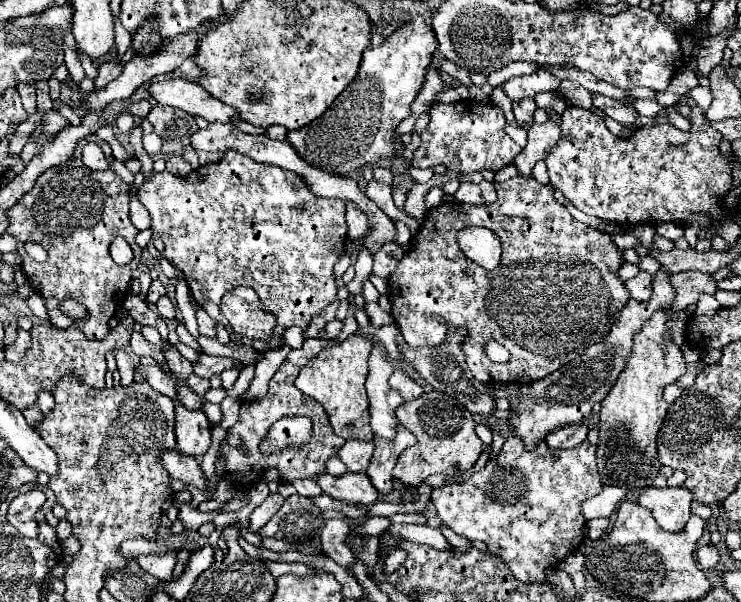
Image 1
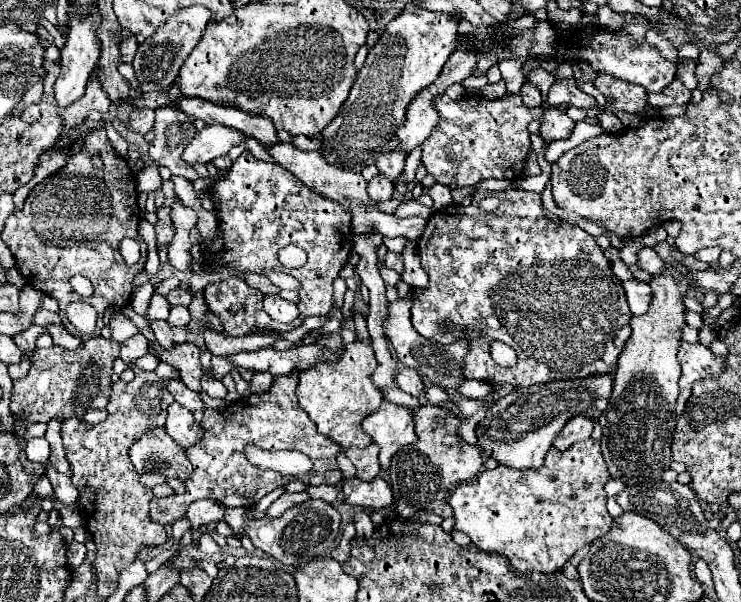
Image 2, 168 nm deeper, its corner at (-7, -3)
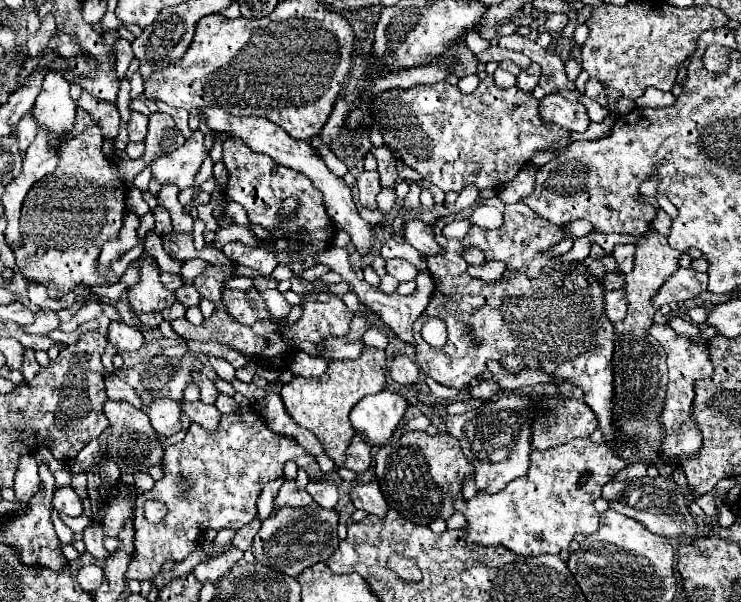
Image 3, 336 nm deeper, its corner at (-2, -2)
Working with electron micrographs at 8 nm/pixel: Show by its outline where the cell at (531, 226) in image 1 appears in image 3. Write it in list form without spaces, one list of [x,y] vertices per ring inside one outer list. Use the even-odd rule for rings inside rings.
[[[480,198],[474,206],[440,218],[434,226],[438,244],[442,244],[442,254],[428,256],[428,270],[436,282],[434,296],[430,298],[424,314],[414,322],[416,338],[416,362],[422,366],[424,374],[448,388],[462,388],[472,378],[486,370],[490,358],[500,360],[510,352],[522,356],[530,370],[544,370],[558,380],[570,380],[584,390],[584,402],[596,412],[602,438],[610,444],[616,438],[614,428],[614,326],[604,316],[602,308],[602,286],[584,266],[576,262],[558,264],[556,256],[546,254],[552,246],[562,240],[562,230],[554,224],[542,220],[526,204],[502,204],[494,198]],[[490,204],[496,206],[504,222],[500,228],[488,230],[480,226],[470,226],[464,240],[448,239],[442,236],[446,224],[454,220],[466,220],[472,216],[476,206]],[[468,246],[478,246],[486,252],[486,260],[506,262],[506,272],[496,282],[482,282],[472,278],[462,258],[462,250]],[[428,318],[440,318],[446,324],[448,340],[442,348],[428,346],[422,336],[422,324]]]

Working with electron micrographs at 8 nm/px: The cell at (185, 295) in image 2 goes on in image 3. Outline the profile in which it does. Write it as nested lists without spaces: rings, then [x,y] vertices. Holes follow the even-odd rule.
[[[182,286],[182,288],[178,288],[176,290],[176,296],[178,296],[178,300],[186,306],[186,308],[190,308],[190,306],[198,306],[200,304],[200,300],[202,300],[202,296],[200,296],[200,292],[194,288],[194,286]]]

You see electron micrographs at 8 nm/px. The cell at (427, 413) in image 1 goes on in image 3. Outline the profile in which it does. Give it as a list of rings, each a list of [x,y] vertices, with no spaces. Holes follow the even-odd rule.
[[[408,432],[402,434],[400,448],[378,448],[376,452],[376,480],[388,506],[418,526],[428,526],[436,518],[448,520],[464,480],[472,476],[474,468],[462,454],[458,440],[450,434],[428,436],[424,432]]]

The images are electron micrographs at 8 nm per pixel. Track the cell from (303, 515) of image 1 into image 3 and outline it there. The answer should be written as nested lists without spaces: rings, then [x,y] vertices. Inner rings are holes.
[[[312,502],[310,506],[304,508],[274,508],[272,514],[262,520],[262,528],[254,536],[252,542],[252,552],[258,564],[274,568],[276,572],[288,574],[288,576],[298,576],[302,570],[310,568],[316,562],[326,562],[338,548],[338,512],[336,510],[326,510]]]

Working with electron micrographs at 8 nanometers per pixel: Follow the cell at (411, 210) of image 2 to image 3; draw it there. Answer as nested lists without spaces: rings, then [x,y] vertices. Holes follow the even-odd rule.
[[[204,108],[202,114],[206,116],[206,122],[208,122],[208,128],[212,130],[218,130],[218,132],[226,132],[228,136],[234,136],[234,138],[240,138],[248,148],[252,148],[254,152],[258,154],[266,154],[270,156],[272,160],[276,160],[280,166],[286,166],[286,168],[292,168],[292,170],[298,170],[302,174],[306,174],[310,178],[310,182],[314,184],[314,188],[318,188],[322,192],[322,198],[324,198],[324,206],[326,206],[326,212],[330,216],[330,220],[336,224],[336,228],[340,230],[346,230],[352,238],[352,244],[356,246],[356,250],[366,256],[370,246],[374,244],[374,230],[370,224],[366,224],[358,212],[356,212],[356,206],[354,206],[354,200],[352,200],[352,194],[350,194],[350,188],[346,186],[346,182],[332,174],[328,170],[328,166],[324,164],[322,156],[316,152],[316,148],[306,142],[306,140],[294,140],[290,138],[282,128],[278,128],[276,124],[272,124],[270,120],[266,118],[258,118],[258,116],[232,116],[228,112],[224,112],[222,108]]]

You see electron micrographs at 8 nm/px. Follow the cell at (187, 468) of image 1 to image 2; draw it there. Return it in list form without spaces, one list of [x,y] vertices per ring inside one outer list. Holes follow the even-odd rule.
[[[155,429],[149,437],[135,441],[129,455],[139,473],[159,473],[183,483],[191,477],[191,463],[185,451],[163,429]]]

